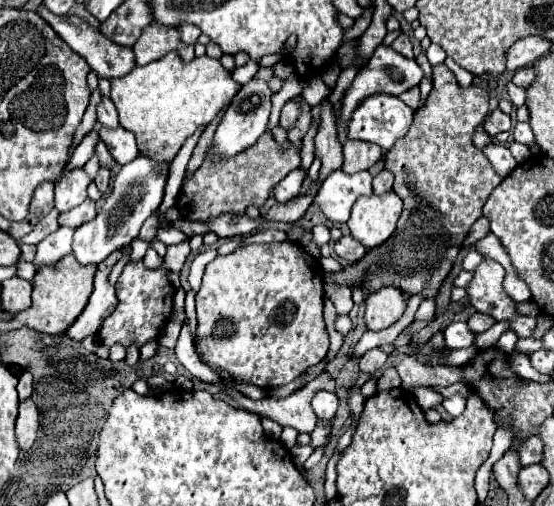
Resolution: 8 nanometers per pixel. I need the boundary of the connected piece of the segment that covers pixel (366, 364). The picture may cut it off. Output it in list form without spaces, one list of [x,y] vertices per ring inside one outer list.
[[[373,348],[373,350],[369,350],[369,352],[365,352],[365,354],[361,356],[361,360],[359,360],[359,370],[361,370],[363,374],[377,374],[377,370],[383,368],[385,360],[387,360],[387,354],[385,354],[381,348]]]

